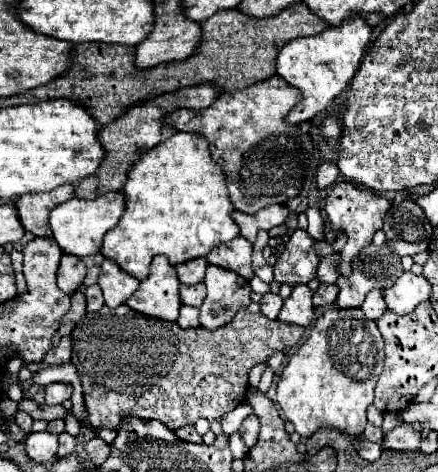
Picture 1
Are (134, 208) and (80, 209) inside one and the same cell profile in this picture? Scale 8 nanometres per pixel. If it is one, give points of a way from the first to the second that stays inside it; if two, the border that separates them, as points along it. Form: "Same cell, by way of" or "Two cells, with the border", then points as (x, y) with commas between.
Two cells, with the border (100, 252), (105, 233), (117, 225), (125, 210), (125, 196), (120, 192)

